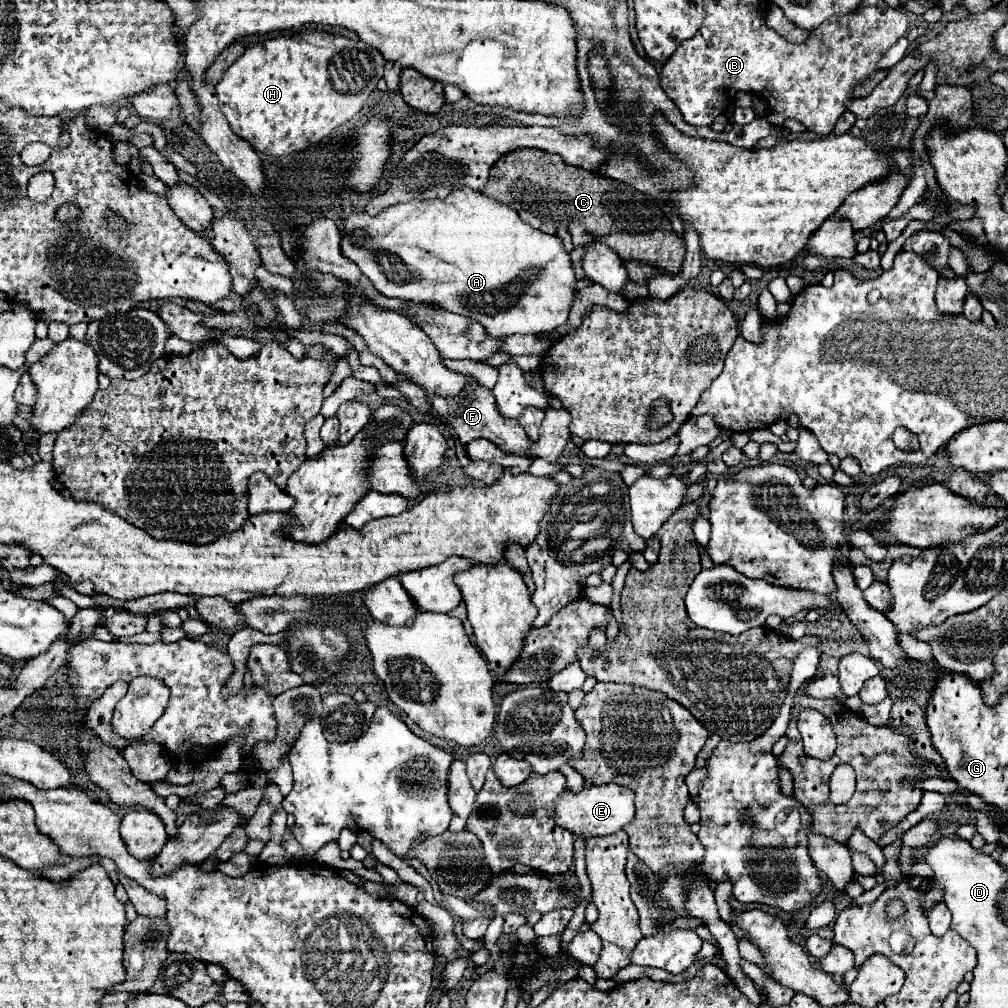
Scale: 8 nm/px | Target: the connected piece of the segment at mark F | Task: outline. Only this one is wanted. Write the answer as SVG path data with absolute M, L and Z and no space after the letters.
M470 384L468 392L462 392L462 396L456 398L442 398L442 396L430 396L430 404L434 406L434 410L446 418L446 424L450 424L458 436L460 442L468 444L472 440L478 438L486 438L490 442L494 442L498 448L502 448L504 452L512 452L518 456L526 456L532 448L532 440L526 436L526 432L522 430L522 426L516 420L502 420L502 416L498 416L496 408L494 408L494 396L492 390L484 388L482 384Z

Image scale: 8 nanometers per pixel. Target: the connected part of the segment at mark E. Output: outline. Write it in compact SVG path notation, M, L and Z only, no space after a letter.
M600 784L600 786L584 788L580 794L568 792L566 796L560 796L556 800L556 820L562 828L570 828L570 832L574 834L606 836L622 830L626 824L634 820L636 816L634 800L636 800L636 792L618 784Z

